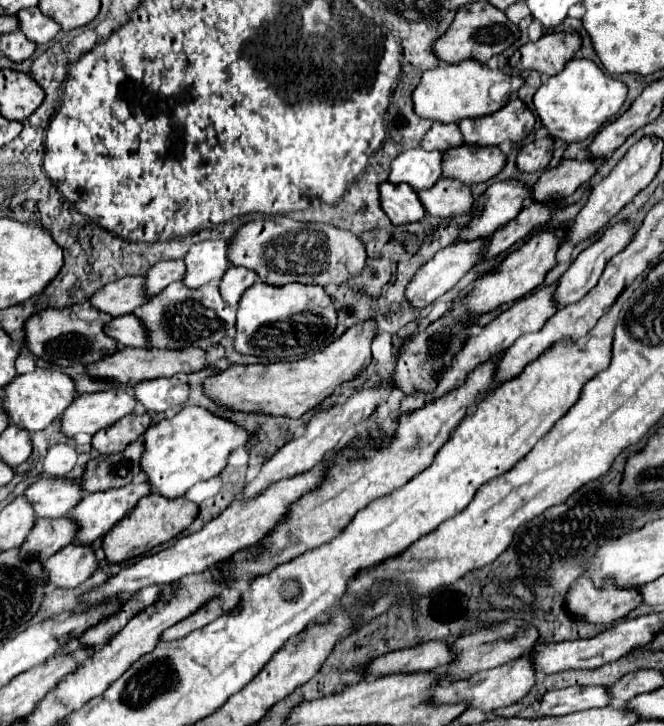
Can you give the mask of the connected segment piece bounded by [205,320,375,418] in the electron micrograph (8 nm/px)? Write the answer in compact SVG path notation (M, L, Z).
M375 320L367 324L355 324L337 340L333 340L321 352L297 362L275 362L275 364L247 364L231 366L221 374L205 380L205 390L213 400L243 410L243 412L265 412L287 418L301 418L311 408L317 408L327 396L335 392L343 382L359 376L371 362L371 340L375 338Z

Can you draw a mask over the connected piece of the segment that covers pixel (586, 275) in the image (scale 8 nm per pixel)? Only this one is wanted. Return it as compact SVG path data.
M627 218L621 220L621 222L617 222L615 226L607 228L607 230L603 232L603 236L601 236L599 240L595 240L589 248L585 248L585 250L577 256L577 260L569 266L569 270L561 276L559 288L557 288L557 294L555 294L555 300L557 300L561 306L567 306L567 304L571 304L571 302L575 302L575 300L581 300L581 298L597 284L597 280L599 280L605 264L607 264L615 254L619 254L621 250L625 250L627 244L631 244L633 238L635 238L635 228L633 228L633 224L631 224Z

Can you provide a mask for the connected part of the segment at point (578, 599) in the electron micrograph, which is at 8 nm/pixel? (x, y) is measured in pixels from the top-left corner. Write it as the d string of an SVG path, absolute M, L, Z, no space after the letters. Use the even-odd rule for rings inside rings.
M577 578L565 596L565 604L567 604L567 610L579 620L585 620L589 624L615 624L623 620L633 608L637 608L641 604L641 598L635 588L621 590L621 588L605 586L597 590L589 578Z

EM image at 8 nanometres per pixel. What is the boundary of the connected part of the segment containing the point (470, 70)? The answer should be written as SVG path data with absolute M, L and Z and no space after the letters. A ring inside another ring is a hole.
M465 60L459 64L441 64L433 70L423 72L419 86L413 92L415 112L421 118L431 118L439 122L453 122L463 118L487 116L503 108L509 94L519 90L525 84L521 76L509 76L499 70L489 70L475 60Z

